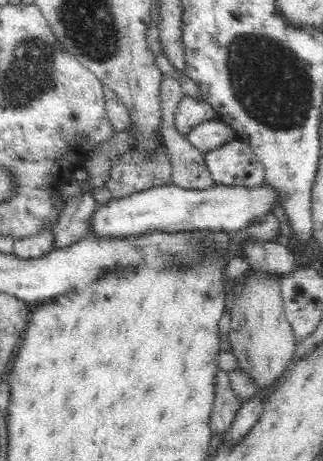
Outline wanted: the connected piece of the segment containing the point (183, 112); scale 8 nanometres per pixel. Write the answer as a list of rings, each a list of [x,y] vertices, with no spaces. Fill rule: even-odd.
[[[187,95],[181,98],[174,115],[177,131],[182,134],[189,127],[215,119],[217,119],[217,112],[210,103],[207,103],[202,97],[197,99],[197,97]]]

